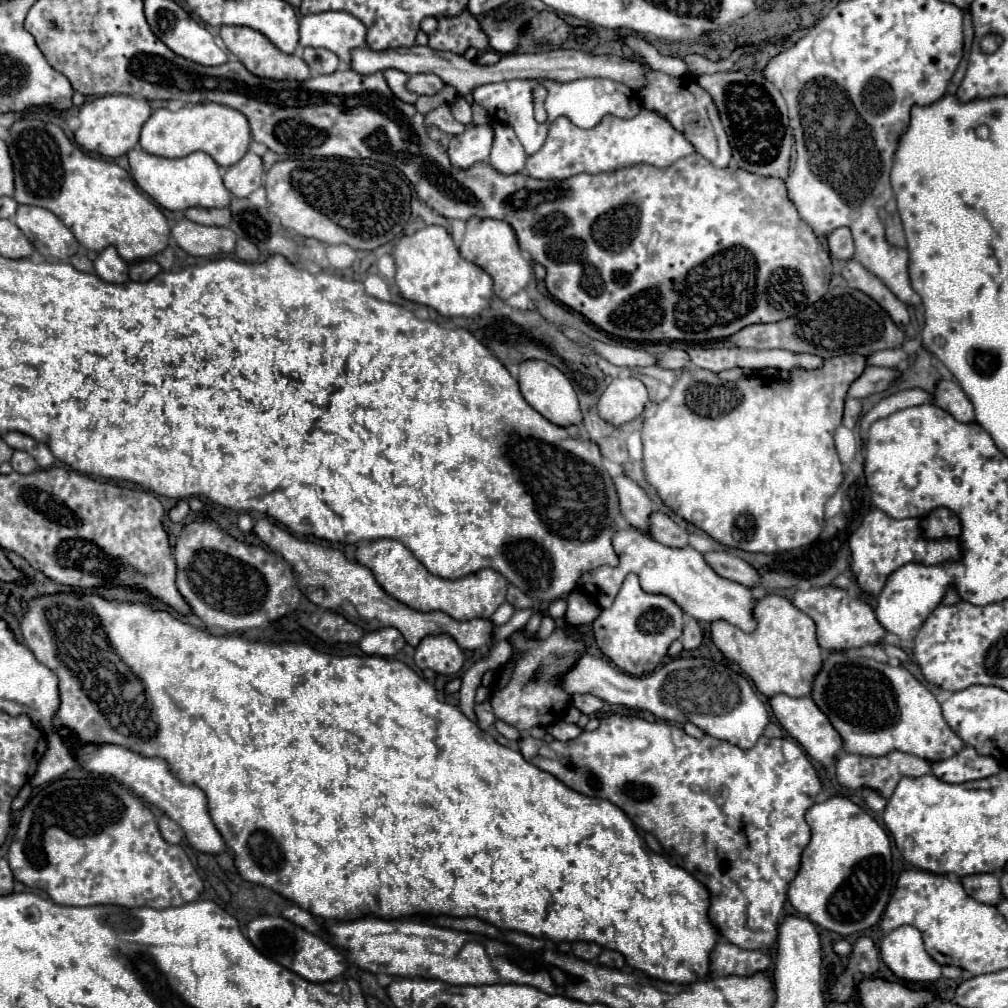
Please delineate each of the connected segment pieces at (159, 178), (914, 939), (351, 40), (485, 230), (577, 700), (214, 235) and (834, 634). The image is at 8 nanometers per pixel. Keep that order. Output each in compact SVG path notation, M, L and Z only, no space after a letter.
M132 149L128 153L130 171L138 187L148 193L160 207L168 211L186 211L190 207L228 207L230 191L222 183L220 167L208 153L196 151L180 159L166 159L158 155L150 155L142 149Z
M912 925L890 931L880 943L880 957L886 967L908 985L926 989L942 977L940 965L926 953L922 935Z
M344 11L306 15L300 19L300 45L330 49L348 65L350 51L366 45L366 27Z
M472 217L466 221L466 233L460 243L460 255L478 267L482 267L492 279L494 279L494 293L500 299L510 299L518 291L522 291L530 279L532 279L532 265L530 261L522 255L518 247L518 239L514 229L506 221L498 219L478 219Z
M572 695L572 705L586 715L594 715L604 707L604 701L596 695Z
M182 219L171 229L170 243L176 243L194 257L228 255L236 247L236 233L228 227L206 227Z
M824 587L824 589L808 589L808 591L796 591L792 597L794 607L804 611L808 617L816 623L816 637L818 645L828 651L846 651L854 647L862 647L866 643L878 645L884 637L884 627L878 623L874 611L860 601L858 597L846 595L844 589L838 587Z

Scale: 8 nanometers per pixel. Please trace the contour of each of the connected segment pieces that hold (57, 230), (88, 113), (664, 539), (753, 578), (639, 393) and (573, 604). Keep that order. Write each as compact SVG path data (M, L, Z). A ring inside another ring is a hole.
M18 205L14 223L48 259L68 261L78 249L78 241L72 231L44 207Z
M104 95L96 97L82 105L78 117L82 121L80 129L76 131L76 143L84 149L104 155L104 157L122 157L132 147L136 147L140 139L140 129L152 115L150 103L142 97L132 95Z
M654 511L648 517L648 531L646 531L652 539L656 539L662 545L668 547L686 547L688 545L688 533L678 527L668 515L664 515L662 511Z
M710 551L704 555L704 559L724 579L736 581L746 587L754 587L756 583L760 583L760 575L756 573L754 567L750 567L746 561L734 557L726 551Z
M614 379L598 401L598 413L604 421L612 425L622 425L640 417L646 401L648 391L640 379Z
M572 591L568 597L568 609L566 619L570 625L588 625L592 623L600 613L600 607L590 601L582 591Z

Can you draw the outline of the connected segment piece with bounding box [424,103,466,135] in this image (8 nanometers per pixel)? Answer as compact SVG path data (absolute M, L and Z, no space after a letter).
M444 103L444 105L440 105L440 107L432 109L432 111L428 111L424 115L424 121L426 121L426 125L436 125L438 129L442 129L442 131L446 131L450 135L460 135L466 129L466 125L458 123L452 117L452 111L450 111L450 105L448 103Z

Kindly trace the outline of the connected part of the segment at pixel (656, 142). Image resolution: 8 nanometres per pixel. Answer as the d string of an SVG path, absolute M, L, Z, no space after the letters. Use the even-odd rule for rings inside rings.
M642 109L632 119L618 119L608 115L594 129L580 129L572 125L566 117L558 117L550 125L550 133L544 147L528 157L526 173L534 179L562 181L578 173L594 175L594 173L616 171L640 163L662 169L662 167L670 167L672 163L690 155L692 151L694 151L692 145L686 141L682 133L672 129L672 125L664 117L648 109Z

